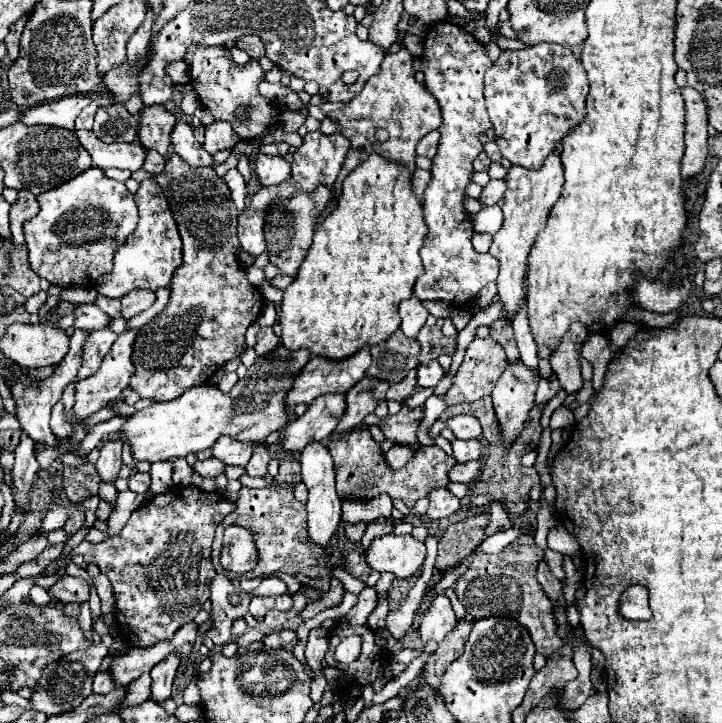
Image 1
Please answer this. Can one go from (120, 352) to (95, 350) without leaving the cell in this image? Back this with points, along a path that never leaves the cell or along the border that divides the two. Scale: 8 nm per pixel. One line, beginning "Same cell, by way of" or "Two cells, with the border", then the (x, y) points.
Two cells, with the border (78, 379), (84, 380), (97, 372), (103, 358), (109, 353), (113, 342), (115, 342), (118, 336)

